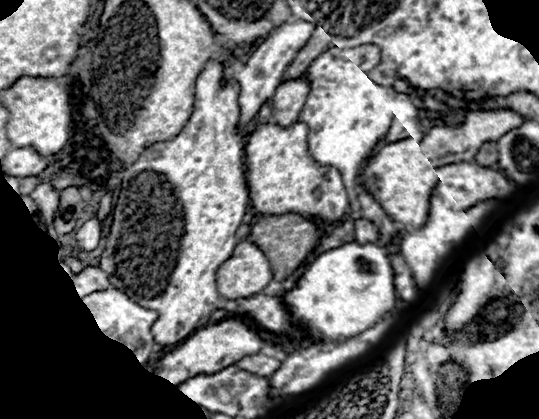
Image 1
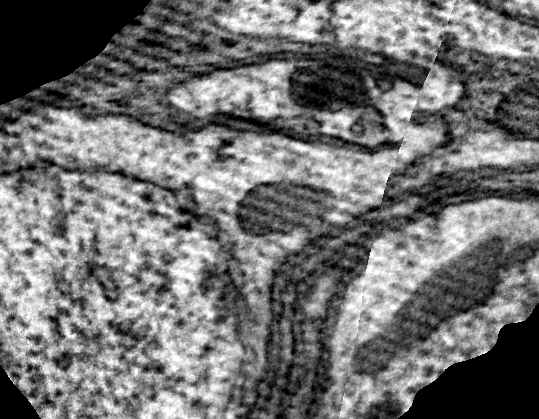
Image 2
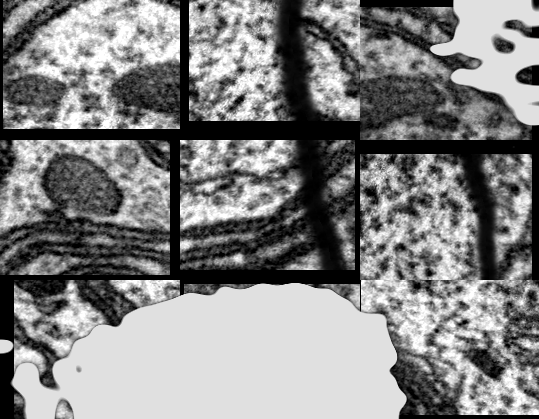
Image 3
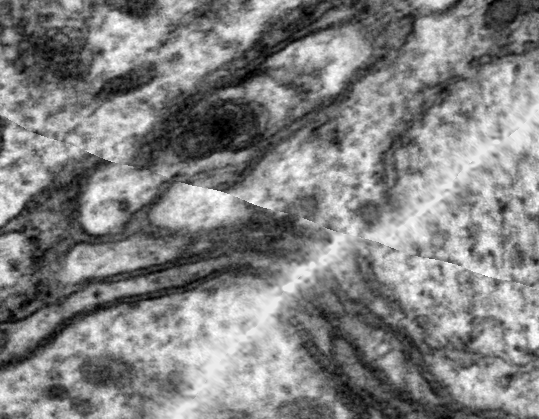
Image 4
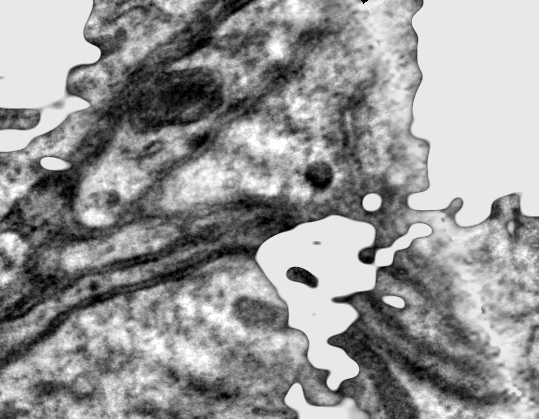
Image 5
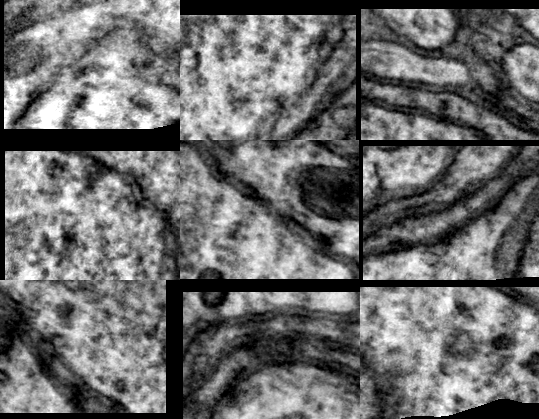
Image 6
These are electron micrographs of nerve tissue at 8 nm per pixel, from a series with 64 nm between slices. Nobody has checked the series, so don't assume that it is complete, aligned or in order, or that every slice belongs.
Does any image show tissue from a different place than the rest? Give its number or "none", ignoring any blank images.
1

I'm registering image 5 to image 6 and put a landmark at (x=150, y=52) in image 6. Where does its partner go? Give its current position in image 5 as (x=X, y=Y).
(x=219, y=382)

